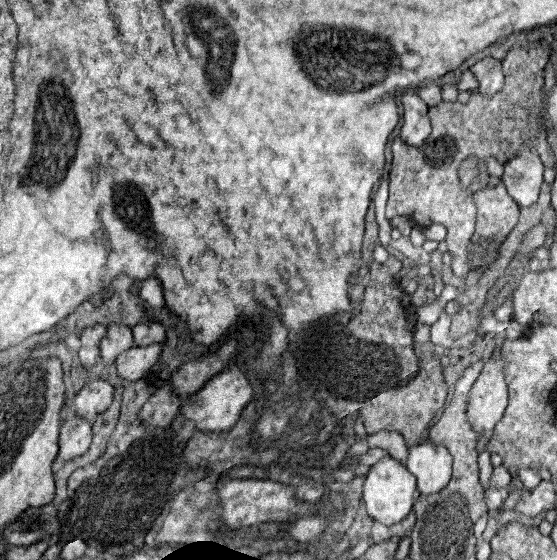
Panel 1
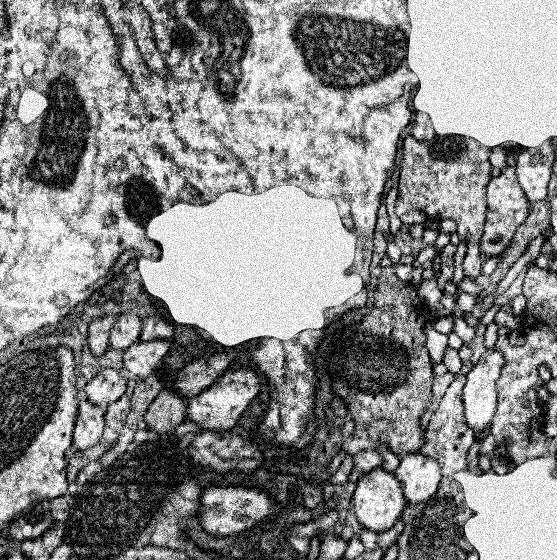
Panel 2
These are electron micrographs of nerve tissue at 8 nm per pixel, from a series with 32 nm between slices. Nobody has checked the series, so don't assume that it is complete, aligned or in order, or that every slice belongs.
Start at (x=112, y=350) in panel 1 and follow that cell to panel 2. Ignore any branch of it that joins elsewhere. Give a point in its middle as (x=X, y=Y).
(x=126, y=331)

